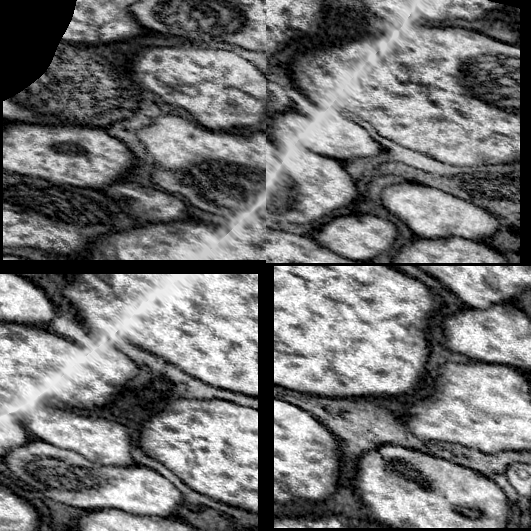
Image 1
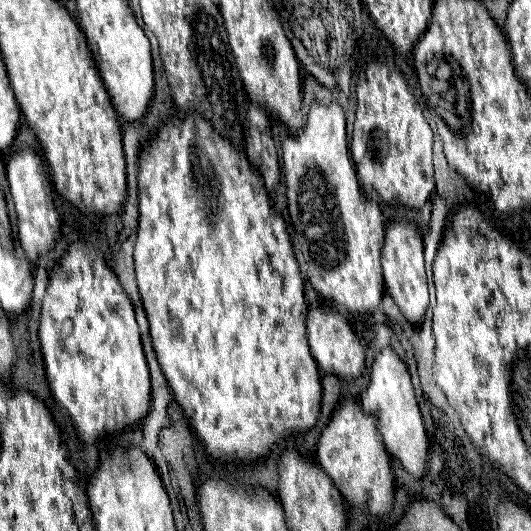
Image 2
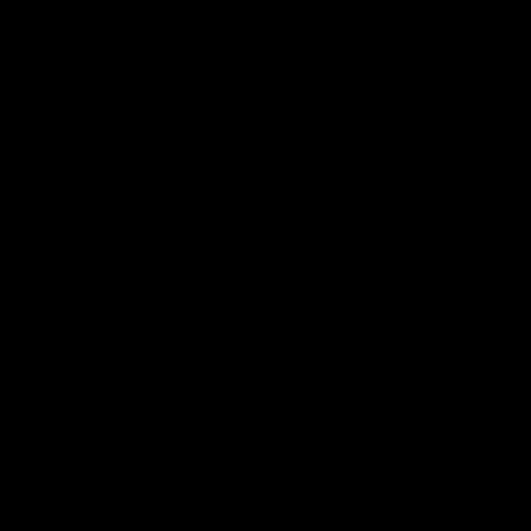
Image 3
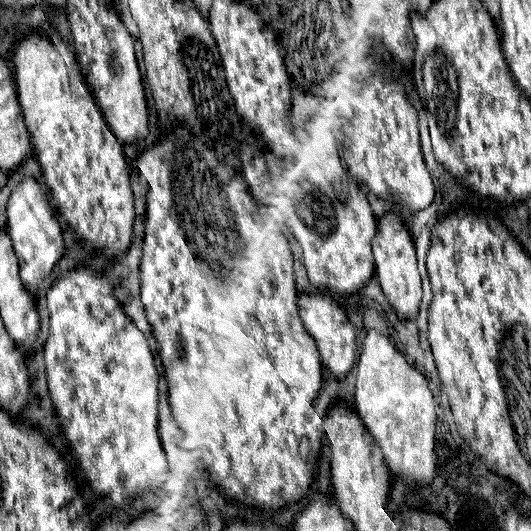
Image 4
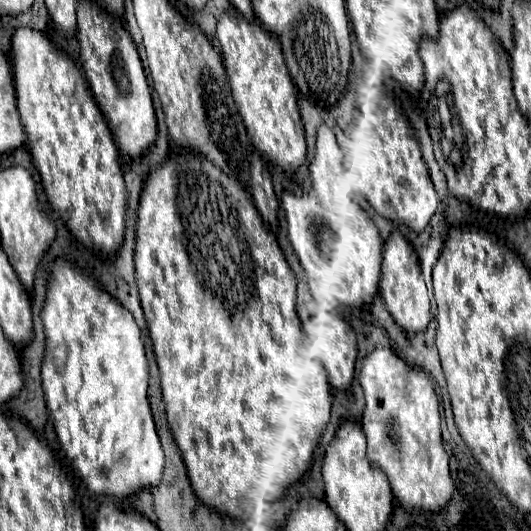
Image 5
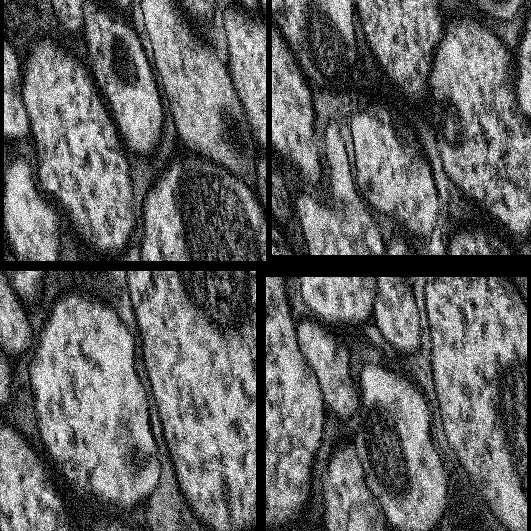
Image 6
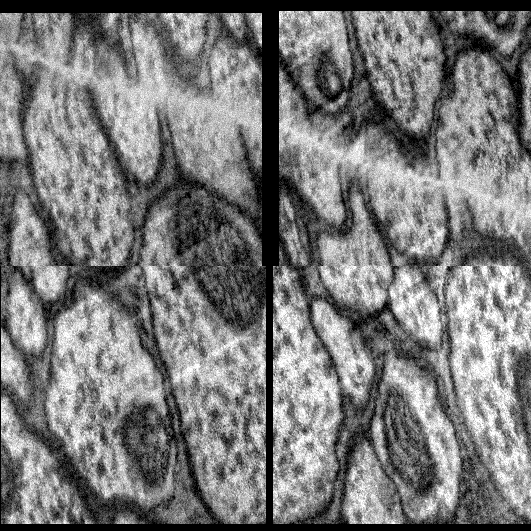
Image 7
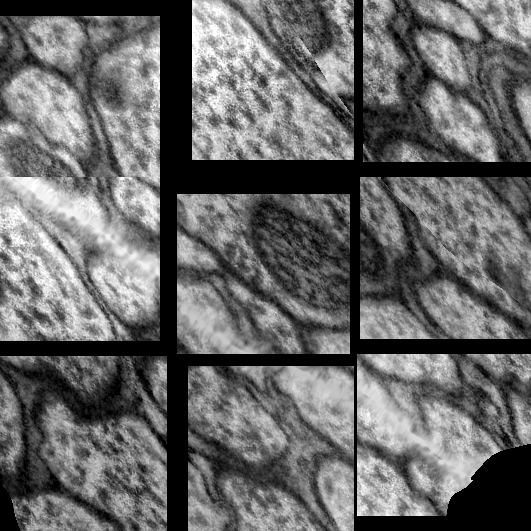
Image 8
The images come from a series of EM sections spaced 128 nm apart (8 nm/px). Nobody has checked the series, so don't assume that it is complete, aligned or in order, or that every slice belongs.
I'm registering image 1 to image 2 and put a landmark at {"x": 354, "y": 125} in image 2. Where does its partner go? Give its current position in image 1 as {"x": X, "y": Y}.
{"x": 186, "y": 117}

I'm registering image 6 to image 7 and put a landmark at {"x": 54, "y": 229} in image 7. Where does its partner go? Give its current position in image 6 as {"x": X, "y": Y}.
{"x": 55, "y": 210}

